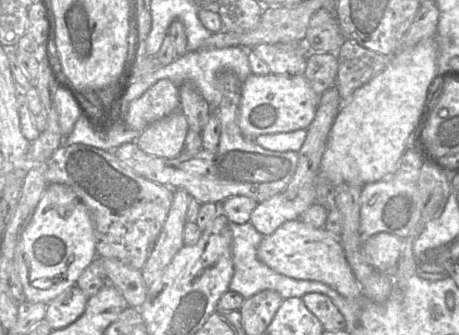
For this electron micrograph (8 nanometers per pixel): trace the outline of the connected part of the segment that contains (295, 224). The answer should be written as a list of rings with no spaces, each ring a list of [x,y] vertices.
[[[299,219],[288,220],[272,234],[263,236],[257,248],[257,257],[277,273],[287,277],[325,283],[352,300],[362,297],[361,288],[347,262],[340,238],[324,228],[311,227]]]

